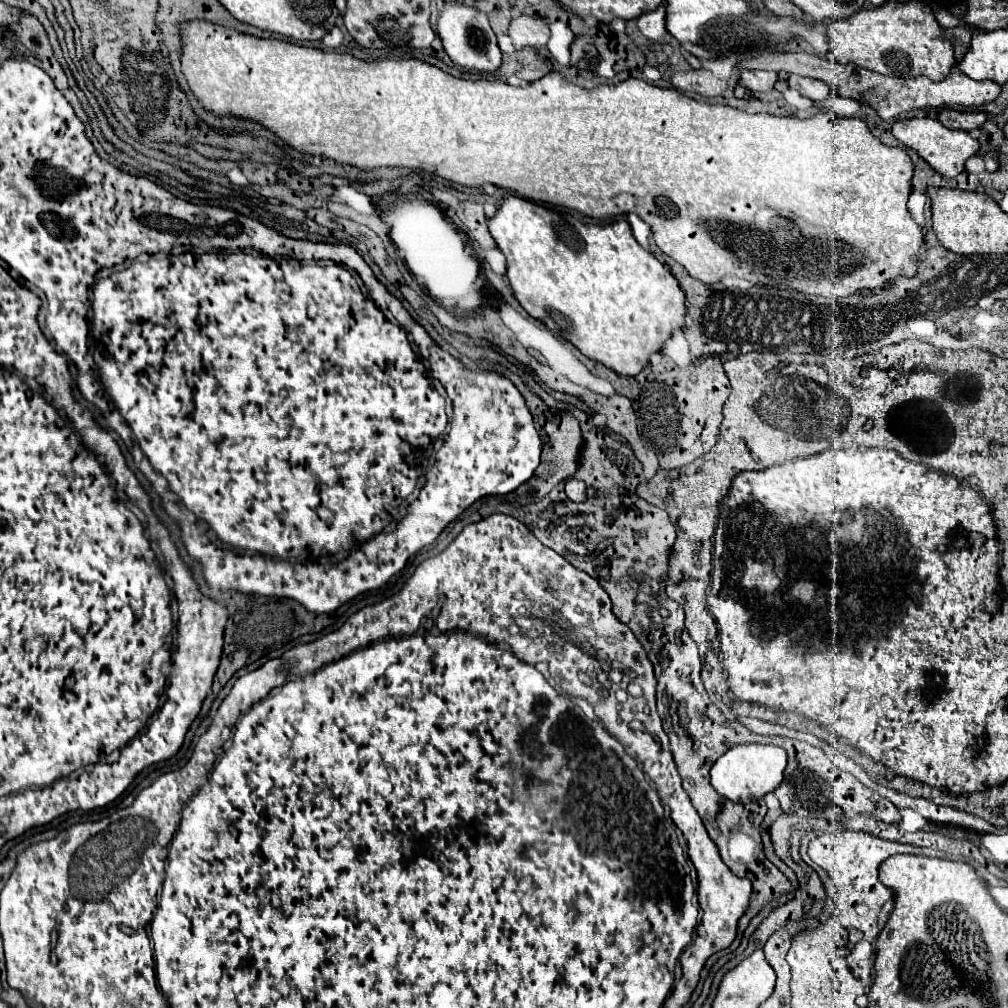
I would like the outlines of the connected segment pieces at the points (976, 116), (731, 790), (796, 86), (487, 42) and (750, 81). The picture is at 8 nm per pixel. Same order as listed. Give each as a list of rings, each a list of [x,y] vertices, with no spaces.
[[[941,110],[939,122],[951,130],[965,130],[971,132],[979,128],[987,120],[987,114],[983,112],[955,112],[955,110]]]
[[[741,744],[729,748],[711,768],[711,786],[727,800],[749,804],[765,794],[773,792],[783,782],[783,770],[787,766],[787,752],[769,744]]]
[[[791,74],[787,78],[787,84],[789,88],[793,90],[799,90],[801,96],[813,100],[813,102],[823,102],[823,100],[829,100],[833,90],[825,84],[825,82],[819,82],[819,80],[813,80],[813,78],[805,78],[805,76],[799,76],[799,74]]]
[[[445,2],[437,18],[437,34],[443,40],[447,56],[455,64],[479,72],[493,72],[501,66],[501,50],[497,46],[497,38],[489,26],[487,14],[483,14],[481,10],[475,10],[473,6],[463,6],[459,2]]]
[[[743,70],[741,72],[741,84],[753,92],[767,92],[773,88],[777,82],[777,72],[767,72],[767,70]]]

